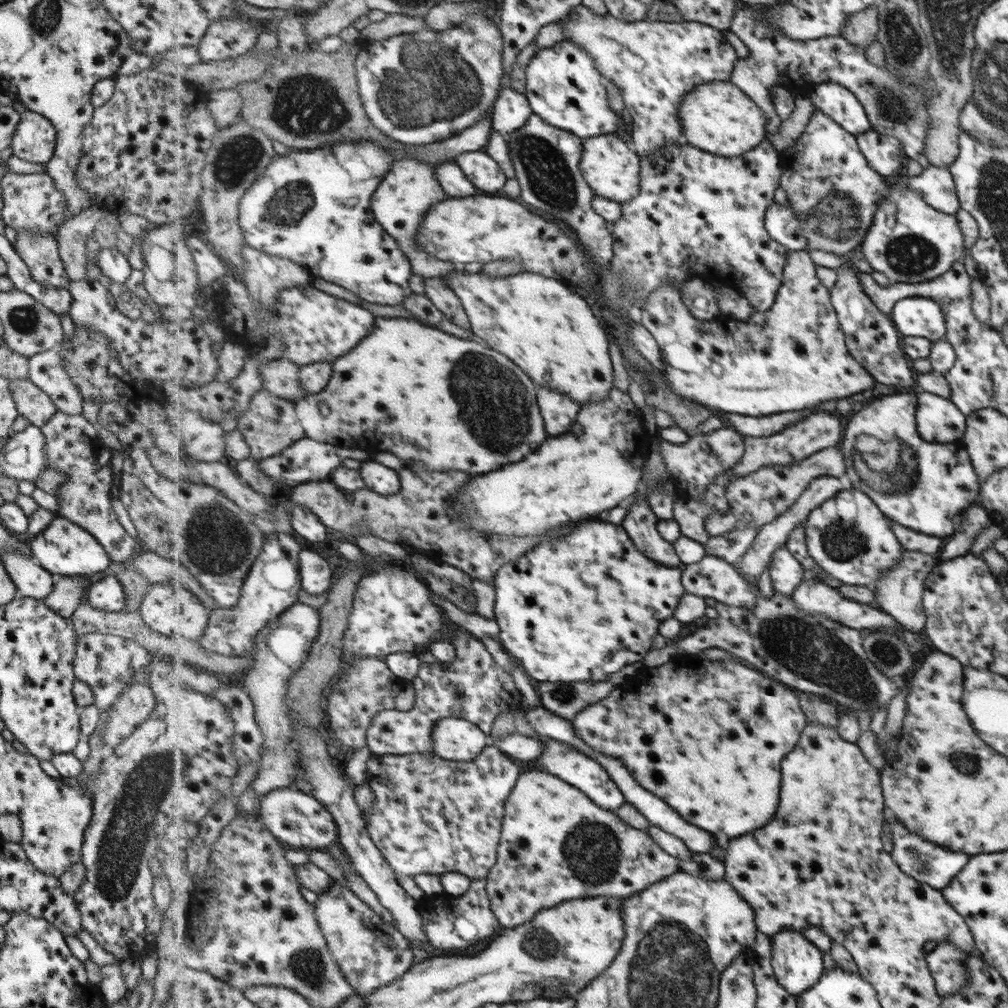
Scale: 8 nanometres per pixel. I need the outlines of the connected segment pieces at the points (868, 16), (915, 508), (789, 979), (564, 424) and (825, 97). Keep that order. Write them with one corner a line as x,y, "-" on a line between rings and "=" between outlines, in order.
875,5
853,13
853,16
849,16
849,20
845,22
847,26
841,28
841,36
853,46
867,48
876,41
876,34
879,31
877,14
878,8
=
895,392
877,398
863,410
855,412
843,430
844,436
839,445
845,460
844,473
851,486
865,493
889,520
914,532
944,540
953,534
953,517
977,499
980,482
968,453
959,440
934,443
927,442
918,435
915,411
915,395
=
784,930
771,939
773,941
772,965
781,985
795,996
803,995
806,991
813,989
824,976
825,952
799,930
=
541,386
538,403
549,436
561,436
573,430
582,405
566,394
=
820,83
810,92
810,98
818,110
830,116
849,134
861,134
871,127
860,101
837,83

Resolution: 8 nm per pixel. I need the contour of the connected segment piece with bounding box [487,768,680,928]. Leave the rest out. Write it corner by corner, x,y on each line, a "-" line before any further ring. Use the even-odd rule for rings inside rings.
535,768
531,774
521,776
521,780
517,782
517,788
513,788
512,794
509,795
508,802
505,805
504,826
502,827
498,861
487,876
488,895
492,901
492,909
496,913
497,920
503,927
513,928
528,923
529,920
534,920
535,916
541,911
556,907
558,904
569,900
589,899
596,896
616,896
617,898
627,899
679,871
680,860
665,852
648,832
627,824
616,812
601,808
601,805
589,800
589,796
585,796
581,790
577,790
571,784
567,784
565,780
561,780
555,773
551,774
545,769

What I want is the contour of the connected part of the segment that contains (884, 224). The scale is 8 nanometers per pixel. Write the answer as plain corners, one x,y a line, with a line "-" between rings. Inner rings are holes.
904,170
898,173
898,178
896,183
890,184
888,194
884,196
884,200
874,213
872,226
866,232
864,242
862,242
859,250
864,254
872,269
884,274
891,282
913,284
935,279
949,271
961,258
963,240
961,240
956,217
931,208
921,200
916,192
906,188

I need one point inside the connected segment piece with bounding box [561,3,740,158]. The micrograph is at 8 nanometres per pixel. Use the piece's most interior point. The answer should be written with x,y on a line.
656,65

